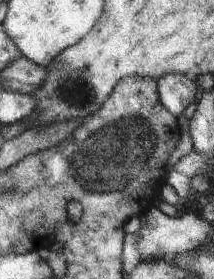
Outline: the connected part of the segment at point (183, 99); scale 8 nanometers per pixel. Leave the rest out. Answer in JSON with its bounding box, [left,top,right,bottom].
[158,75,197,117]

